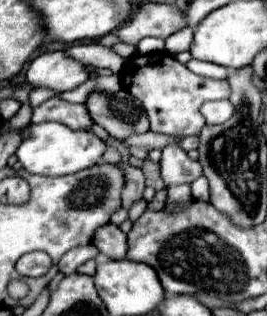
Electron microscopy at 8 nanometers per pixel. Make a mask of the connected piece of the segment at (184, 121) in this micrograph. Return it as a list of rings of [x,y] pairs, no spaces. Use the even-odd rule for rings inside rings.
[[[167,52],[135,56],[131,60],[131,68],[135,68],[135,74],[125,76],[123,84],[129,92],[133,92],[133,96],[139,99],[143,108],[147,110],[153,132],[173,134],[173,136],[199,134],[201,128],[205,126],[205,118],[199,112],[201,104],[207,100],[223,100],[229,98],[231,94],[227,80],[197,76]]]

